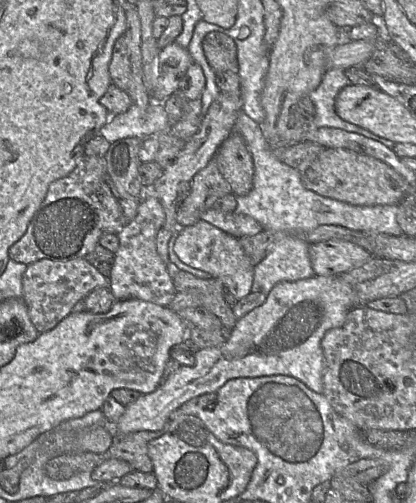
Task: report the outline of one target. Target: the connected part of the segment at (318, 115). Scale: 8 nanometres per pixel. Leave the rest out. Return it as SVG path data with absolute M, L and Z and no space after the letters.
M330 68L327 70L320 85L308 95L316 109L311 127L330 127L357 133L393 149L395 146L394 142L379 137L357 125L349 123L341 119L336 113L335 100L337 95L344 87L350 86L351 84L351 81L345 75L345 70L339 68Z

